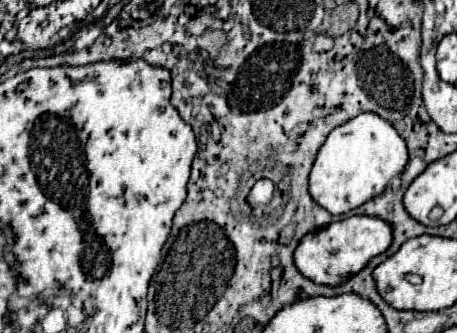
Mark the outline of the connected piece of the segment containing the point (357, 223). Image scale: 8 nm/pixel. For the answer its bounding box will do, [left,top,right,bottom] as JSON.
[294,215,392,287]

